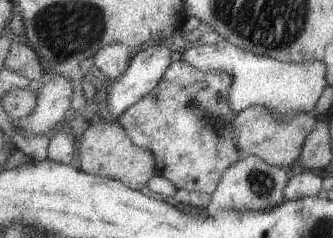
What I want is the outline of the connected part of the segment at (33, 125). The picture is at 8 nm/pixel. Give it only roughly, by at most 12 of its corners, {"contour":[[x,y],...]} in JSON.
{"contour":[[57,75],[36,90],[37,107],[19,126],[49,133],[71,109],[73,87]]}

